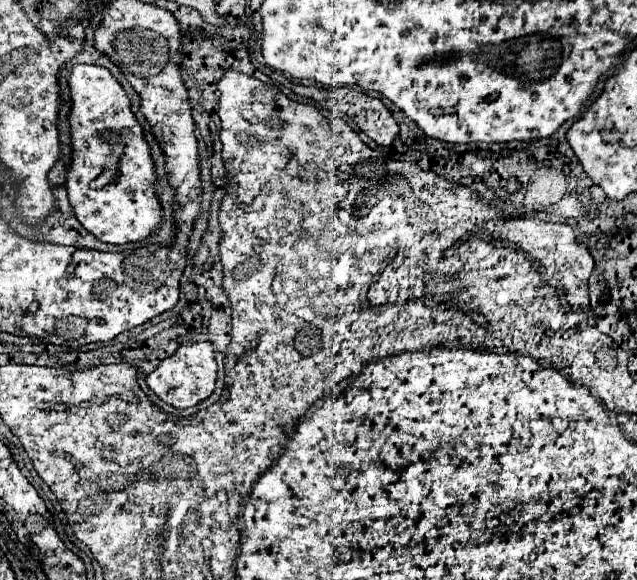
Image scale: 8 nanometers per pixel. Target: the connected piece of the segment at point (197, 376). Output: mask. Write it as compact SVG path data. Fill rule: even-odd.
M198 342L192 346L180 346L176 354L168 356L158 364L158 368L148 374L146 384L148 388L166 404L174 408L192 408L206 400L214 392L214 382L216 382L216 360L214 360L214 350L210 342Z

